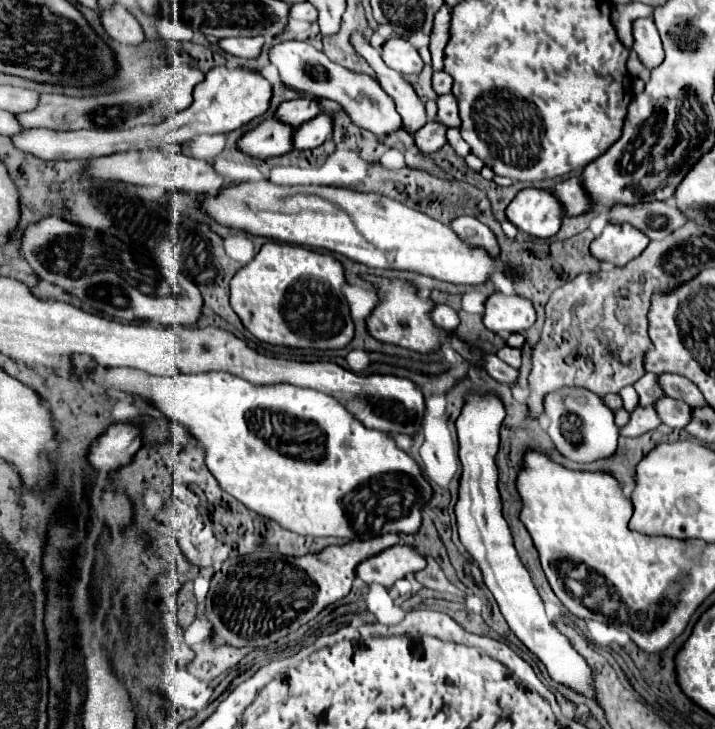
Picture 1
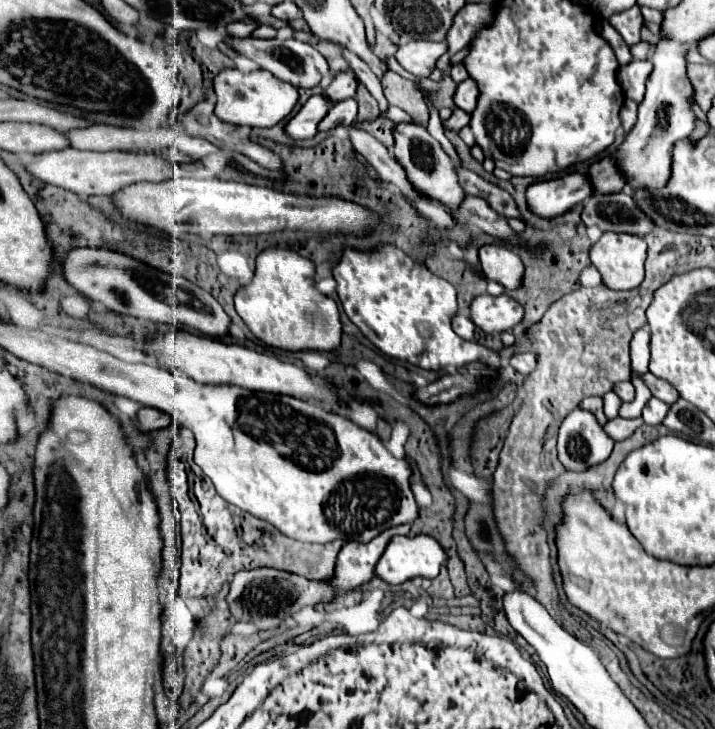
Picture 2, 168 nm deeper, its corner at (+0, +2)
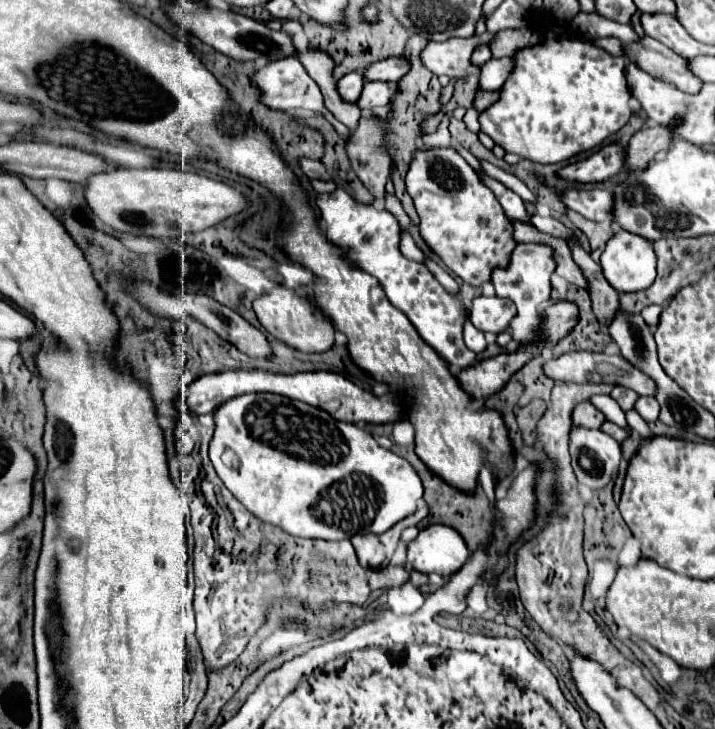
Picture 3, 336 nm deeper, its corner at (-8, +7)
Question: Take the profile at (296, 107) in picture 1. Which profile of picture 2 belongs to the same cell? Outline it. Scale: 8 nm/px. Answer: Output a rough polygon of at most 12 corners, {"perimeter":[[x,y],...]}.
{"perimeter":[[352,72],[338,74],[326,88],[332,102],[356,96],[358,78]]}

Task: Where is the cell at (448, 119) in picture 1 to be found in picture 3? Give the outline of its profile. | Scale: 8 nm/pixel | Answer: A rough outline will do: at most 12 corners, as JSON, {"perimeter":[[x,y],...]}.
{"perimeter":[[510,57],[490,59],[480,69],[480,91],[498,91],[510,71]]}

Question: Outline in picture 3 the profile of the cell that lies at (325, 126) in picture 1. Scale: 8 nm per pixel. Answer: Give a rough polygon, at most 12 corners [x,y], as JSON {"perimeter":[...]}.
{"perimeter":[[368,81],[356,101],[372,111],[392,101],[396,87]]}

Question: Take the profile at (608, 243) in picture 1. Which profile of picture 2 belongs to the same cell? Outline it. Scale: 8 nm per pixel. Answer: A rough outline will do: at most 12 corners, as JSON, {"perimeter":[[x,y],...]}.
{"perimeter":[[606,232],[590,260],[612,290],[644,280],[646,242]]}

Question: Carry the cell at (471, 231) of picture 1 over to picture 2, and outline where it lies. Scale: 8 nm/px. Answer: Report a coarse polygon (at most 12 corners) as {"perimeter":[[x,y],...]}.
{"perimeter":[[498,242],[478,254],[486,280],[522,288],[524,262]]}

